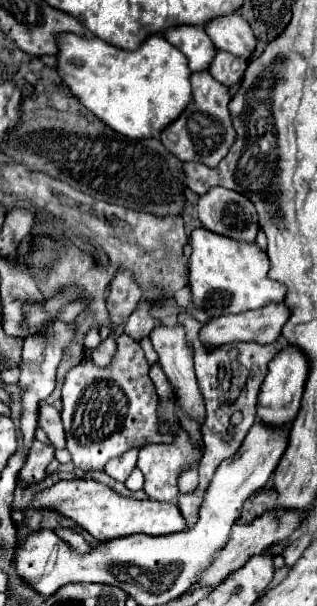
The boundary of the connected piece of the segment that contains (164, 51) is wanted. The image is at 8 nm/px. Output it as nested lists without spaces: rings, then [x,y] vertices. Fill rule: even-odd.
[[[60,33],[56,37],[58,53],[56,53],[56,71],[66,81],[68,89],[78,97],[78,101],[94,113],[100,121],[104,121],[110,129],[126,137],[154,137],[172,123],[182,111],[184,105],[192,99],[190,91],[190,69],[184,53],[180,53],[174,45],[168,45],[162,35],[148,35],[136,49],[124,51],[106,41],[100,41],[96,35],[74,35]]]

